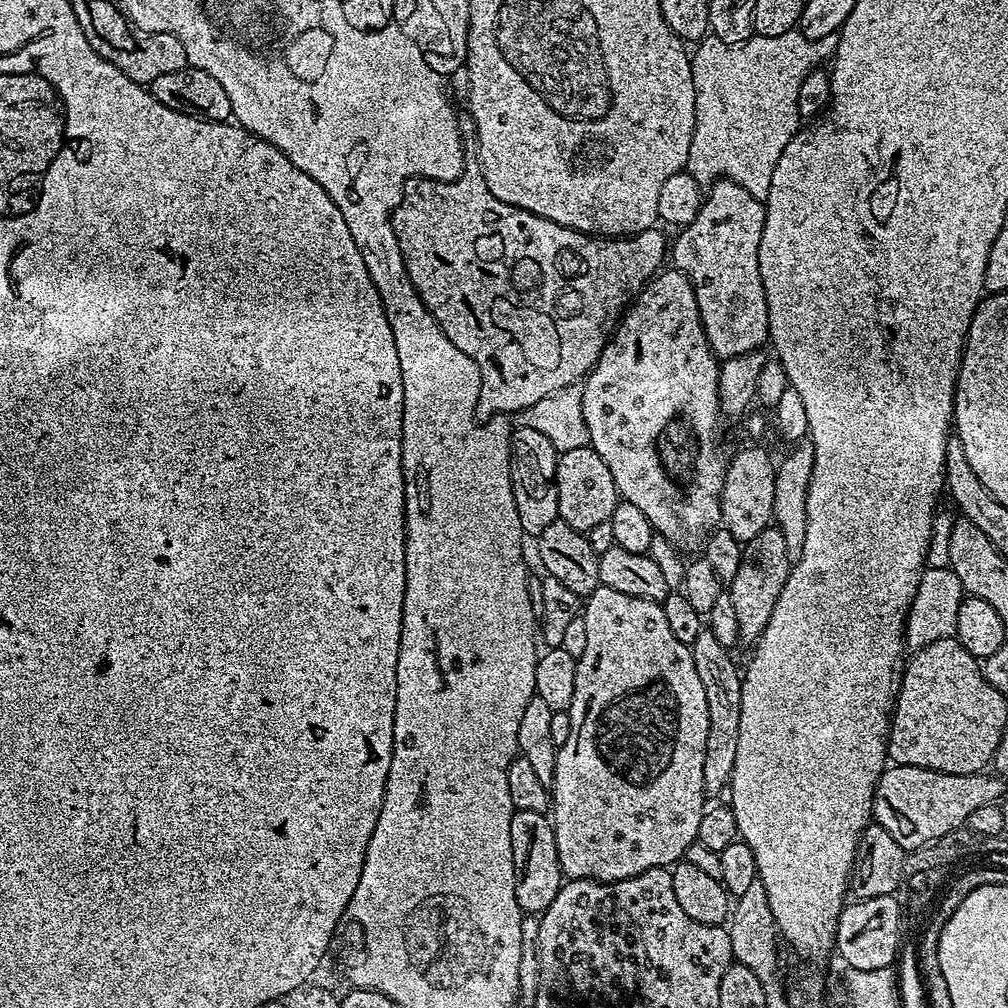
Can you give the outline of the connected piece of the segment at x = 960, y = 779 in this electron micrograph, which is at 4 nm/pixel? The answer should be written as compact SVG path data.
M892 764L885 767L884 773L876 783L876 793L872 799L872 820L888 831L906 850L926 846L926 842L934 842L934 838L942 838L942 834L950 834L954 830L967 825L970 814L979 810L981 806L997 803L1004 792L1005 781L995 774L975 772L974 774L946 774L938 770L926 770L922 766L906 766Z

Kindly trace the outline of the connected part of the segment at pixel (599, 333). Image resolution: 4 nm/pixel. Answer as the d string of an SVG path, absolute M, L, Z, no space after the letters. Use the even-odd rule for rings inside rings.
M467 114L461 115L459 122L460 135L464 137L464 173L457 180L425 180L423 176L411 176L404 183L400 205L392 212L392 225L398 238L398 246L402 250L408 277L414 290L420 295L420 301L426 306L428 313L440 323L440 329L444 331L446 338L450 338L450 342L454 342L454 346L458 346L462 354L474 358L478 366L480 397L476 403L477 409L488 416L494 415L495 412L513 414L587 377L598 362L610 333L620 323L628 305L636 299L636 295L644 289L645 284L661 271L660 263L666 260L666 240L664 244L664 236L656 226L642 230L631 238L593 238L586 232L575 232L574 229L562 226L558 222L550 222L538 214L515 208L494 198L494 194L490 194L490 186L486 186L486 178L482 178L476 123Z

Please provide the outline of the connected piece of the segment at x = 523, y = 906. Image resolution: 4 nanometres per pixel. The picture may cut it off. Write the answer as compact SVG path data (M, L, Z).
M515 810L510 818L510 850L514 854L516 881L514 898L518 898L520 911L525 914L542 914L554 902L560 885L566 877L560 871L558 842L554 842L552 821L543 812Z

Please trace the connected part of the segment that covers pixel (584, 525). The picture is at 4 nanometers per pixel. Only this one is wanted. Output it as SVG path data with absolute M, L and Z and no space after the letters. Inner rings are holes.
M590 446L559 453L556 461L556 485L559 519L574 526L574 530L587 534L594 526L607 524L614 514L614 506L618 503L614 478L610 478L606 462L602 462L602 458L598 458Z

